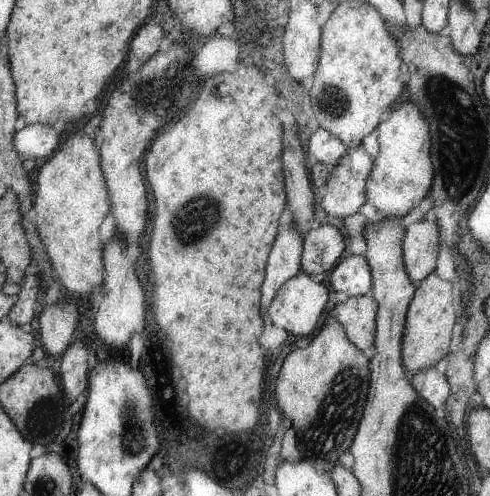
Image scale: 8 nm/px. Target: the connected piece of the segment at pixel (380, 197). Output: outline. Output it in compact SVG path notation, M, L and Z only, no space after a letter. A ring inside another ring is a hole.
M410 99L400 108L389 112L389 116L376 128L379 153L369 178L367 200L374 204L380 218L402 218L412 212L414 204L434 188L435 169L431 159L430 122L422 109Z

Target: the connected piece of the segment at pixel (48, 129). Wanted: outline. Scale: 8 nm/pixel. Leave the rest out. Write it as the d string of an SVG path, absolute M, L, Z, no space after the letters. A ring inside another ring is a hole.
M26 125L16 134L16 150L21 159L48 158L60 144L59 127Z

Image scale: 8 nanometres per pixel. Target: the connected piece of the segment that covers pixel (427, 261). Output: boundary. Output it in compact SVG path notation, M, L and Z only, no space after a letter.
M418 220L406 224L403 238L403 260L412 281L424 280L434 273L438 246L438 224L435 221Z

